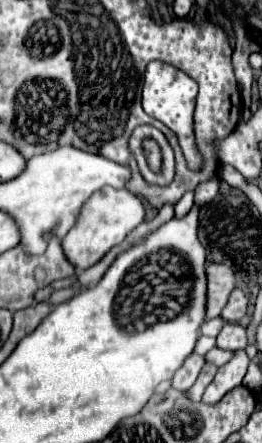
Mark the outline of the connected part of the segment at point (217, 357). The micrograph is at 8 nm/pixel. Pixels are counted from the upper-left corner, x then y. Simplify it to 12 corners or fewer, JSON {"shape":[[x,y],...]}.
{"shape":[[213,348],[205,356],[207,362],[217,366],[233,358],[231,350]]}

